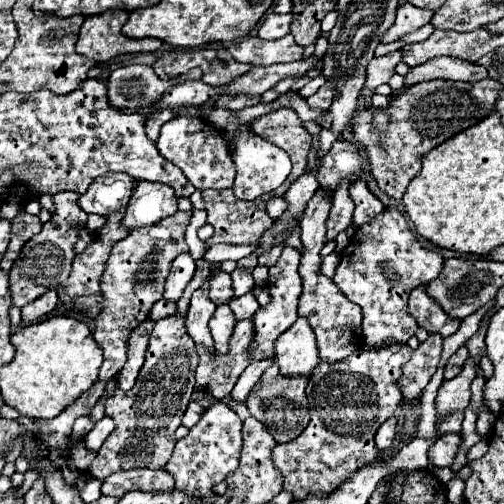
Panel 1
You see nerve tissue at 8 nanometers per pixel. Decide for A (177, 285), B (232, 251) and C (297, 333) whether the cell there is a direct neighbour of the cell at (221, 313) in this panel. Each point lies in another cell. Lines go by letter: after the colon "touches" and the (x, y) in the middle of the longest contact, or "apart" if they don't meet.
A: apart
B: apart
C: apart

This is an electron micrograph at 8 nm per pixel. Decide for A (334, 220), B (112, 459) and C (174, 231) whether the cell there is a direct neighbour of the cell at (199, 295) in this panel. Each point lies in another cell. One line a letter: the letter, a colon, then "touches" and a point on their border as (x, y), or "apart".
A: apart
B: touches (187, 331)
C: apart

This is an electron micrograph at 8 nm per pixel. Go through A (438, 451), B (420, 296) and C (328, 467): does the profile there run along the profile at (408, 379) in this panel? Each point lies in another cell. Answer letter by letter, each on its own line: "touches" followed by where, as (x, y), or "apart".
A: apart
B: touches (437, 334)
C: touches (401, 377)

